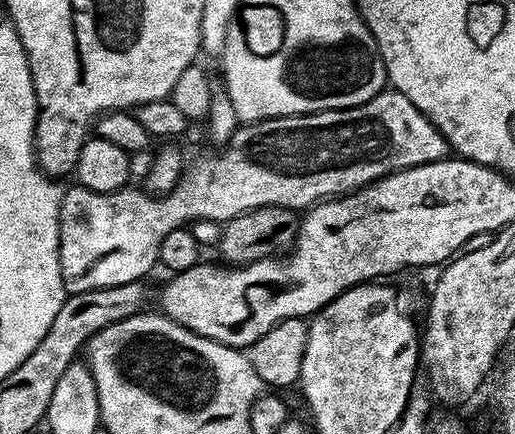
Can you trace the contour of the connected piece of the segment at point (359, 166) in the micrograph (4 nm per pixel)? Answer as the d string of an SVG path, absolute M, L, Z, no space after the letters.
M384 91L357 107L244 124L231 136L230 143L216 153L219 153L216 157L203 157L195 166L191 165L175 189L163 196L151 196L139 187L98 193L78 183L72 184L72 189L68 188L63 194L59 212L59 266L64 290L68 294L84 293L143 281L146 273L156 268L165 235L192 221L226 223L245 211L266 205L306 211L320 201L364 189L390 173L444 160L449 146L438 127L417 111L405 95Z

